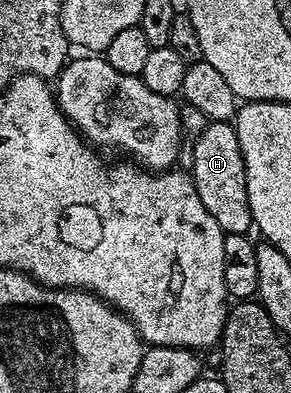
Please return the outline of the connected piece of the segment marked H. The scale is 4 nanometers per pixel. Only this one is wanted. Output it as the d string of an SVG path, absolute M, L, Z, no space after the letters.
M212 121L202 129L200 135L191 142L192 164L190 174L192 184L206 205L206 213L218 221L225 235L248 235L253 230L252 210L248 196L246 165L242 157L242 145L238 145L238 133L228 121Z

